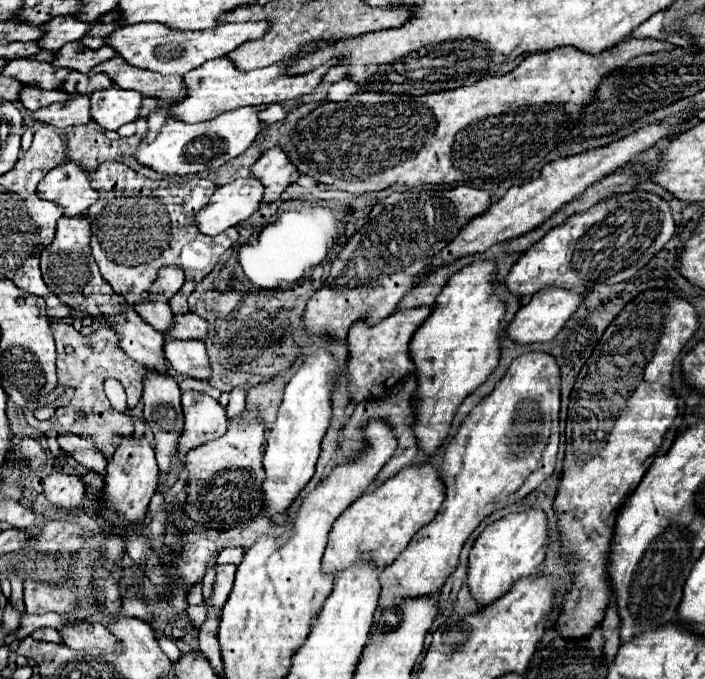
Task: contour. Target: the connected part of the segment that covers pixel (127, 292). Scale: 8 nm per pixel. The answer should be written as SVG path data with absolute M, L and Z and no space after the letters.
M107 161L97 171L93 171L93 187L99 191L99 199L95 205L87 209L87 219L91 223L91 251L101 269L101 275L117 295L123 295L129 305L143 301L149 297L149 287L157 279L157 271L163 265L177 265L185 271L185 287L193 291L195 285L213 271L219 257L237 241L239 229L229 229L227 233L207 237L201 235L193 223L195 211L203 209L209 197L215 193L215 185L209 179L181 179L181 181L151 181L129 169L125 163Z

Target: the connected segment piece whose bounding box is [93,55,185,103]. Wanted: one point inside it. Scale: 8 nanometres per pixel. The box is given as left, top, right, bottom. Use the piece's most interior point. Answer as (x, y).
(163, 87)

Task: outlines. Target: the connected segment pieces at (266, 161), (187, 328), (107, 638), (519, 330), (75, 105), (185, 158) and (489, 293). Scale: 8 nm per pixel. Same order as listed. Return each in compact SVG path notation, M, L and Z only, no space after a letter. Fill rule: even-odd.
M281 147L265 151L253 165L251 165L253 177L257 177L263 187L263 201L273 203L281 197L281 193L287 189L287 185L293 183L293 173L297 179L297 169L289 161L287 153Z
M195 313L175 315L175 327L167 331L165 339L205 339L209 331L209 323L203 321Z
M77 623L77 625L67 625L61 631L61 645L83 651L83 649L115 649L119 643L115 637L101 625L101 623Z
M549 287L549 289L543 289L539 293L535 293L527 305L523 305L515 319L509 323L507 327L507 337L519 345L527 345L527 343L543 343L543 341L549 341L553 339L561 327L565 325L565 321L577 311L577 307L581 305L581 295L579 293L573 293L573 291L567 291L567 289L555 289L555 287Z
M75 95L75 99L69 99L65 103L55 103L55 105L37 109L31 113L31 117L39 123L47 123L59 129L67 129L69 125L85 125L91 121L89 97Z
M173 103L157 107L153 113L149 113L147 135L141 139L135 151L135 159L139 165L145 165L167 177L185 177L213 171L225 161L241 155L263 129L253 107L241 107L203 123L181 123L169 115L171 105Z
M477 261L467 265L463 271L455 273L443 291L439 293L429 319L415 331L411 339L411 361L415 363L415 375L419 379L419 427L415 427L415 439L419 439L419 449L423 457L435 455L435 451L445 443L449 435L449 427L457 413L457 407L463 403L467 395L471 395L499 363L499 323L505 317L505 305L495 295L495 287L489 279L497 273L493 261Z

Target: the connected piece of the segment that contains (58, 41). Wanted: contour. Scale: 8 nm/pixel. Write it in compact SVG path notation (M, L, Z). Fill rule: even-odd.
M73 15L51 19L51 21L47 21L47 33L43 33L43 39L39 39L37 45L45 51L55 53L65 43L79 41L89 31L89 27L91 27L89 23L77 21Z

